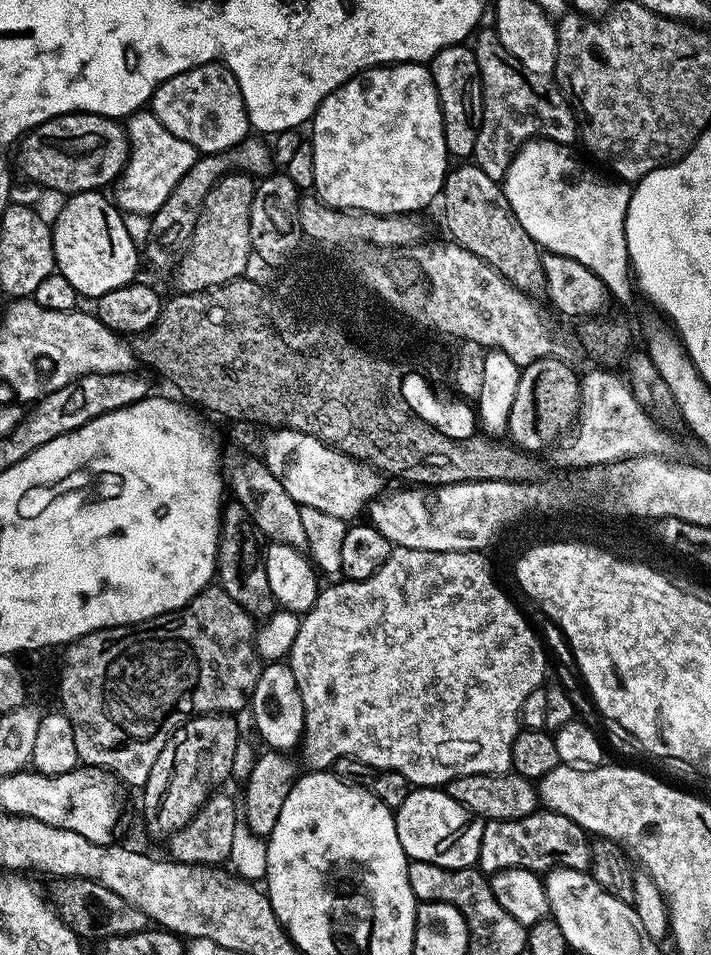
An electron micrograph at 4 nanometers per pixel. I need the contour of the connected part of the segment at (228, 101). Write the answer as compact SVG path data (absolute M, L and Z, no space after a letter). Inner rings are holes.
M222 62L200 64L159 84L150 101L150 111L170 134L190 142L200 154L225 152L250 135L250 117L240 81Z

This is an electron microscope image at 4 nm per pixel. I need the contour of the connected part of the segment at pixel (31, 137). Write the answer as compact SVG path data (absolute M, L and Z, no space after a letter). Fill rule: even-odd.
M70 112L66 116L55 116L53 120L47 120L44 124L40 124L37 128L31 128L24 133L18 141L18 147L14 152L14 164L16 156L16 164L20 167L20 172L32 184L37 184L40 188L49 188L52 192L64 192L63 194L75 194L78 192L94 192L97 190L104 190L115 181L116 177L120 175L124 168L124 161L128 159L128 137L120 134L117 138L114 133L108 132L107 124L110 124L109 117L95 116L92 112Z

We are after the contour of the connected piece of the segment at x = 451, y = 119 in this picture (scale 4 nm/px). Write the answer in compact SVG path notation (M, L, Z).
M467 43L446 46L430 61L432 81L440 99L442 126L449 157L471 157L484 117L484 83L480 81L478 58Z

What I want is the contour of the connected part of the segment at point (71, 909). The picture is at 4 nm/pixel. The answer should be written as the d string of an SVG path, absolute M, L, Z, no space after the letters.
M61 876L53 879L51 883L50 903L52 907L56 909L56 913L62 918L66 927L72 929L81 938L129 936L135 932L143 932L149 927L148 916L142 914L140 908L130 906L130 902L126 902L126 898L114 894L114 890L106 890L106 886L102 886L98 882L77 876Z

